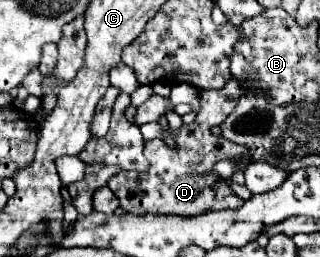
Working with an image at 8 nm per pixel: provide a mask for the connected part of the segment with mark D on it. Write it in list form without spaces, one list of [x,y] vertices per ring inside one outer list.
[[[231,78],[219,90],[203,90],[201,110],[197,112],[197,118],[191,124],[183,124],[179,134],[175,136],[177,148],[169,148],[167,144],[163,144],[161,136],[157,136],[159,142],[157,138],[147,142],[145,144],[147,160],[151,164],[149,172],[139,174],[139,172],[121,170],[111,178],[111,182],[107,182],[107,186],[117,194],[121,208],[131,214],[149,212],[149,214],[191,216],[191,214],[201,214],[203,210],[225,210],[225,208],[243,206],[243,200],[239,200],[233,194],[229,184],[213,172],[213,164],[229,156],[245,156],[247,150],[243,150],[243,146],[235,146],[233,142],[227,142],[225,138],[219,138],[209,132],[211,126],[217,126],[219,122],[223,122],[223,118],[227,118],[227,114],[235,108],[239,94],[241,94],[241,88],[235,78]]]

